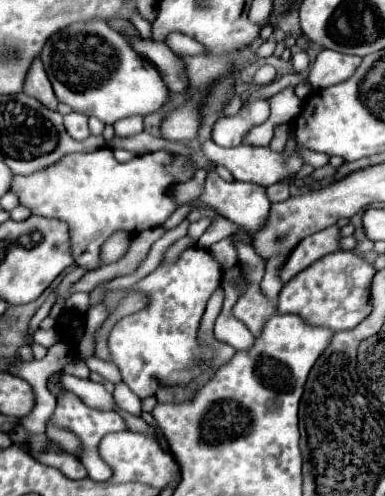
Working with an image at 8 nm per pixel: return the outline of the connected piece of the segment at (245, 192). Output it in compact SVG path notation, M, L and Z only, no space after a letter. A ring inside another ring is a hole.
M215 170L207 172L205 184L203 184L203 192L193 202L207 204L209 208L219 212L221 216L233 220L235 224L239 224L241 228L247 228L247 230L259 230L265 224L267 214L269 214L269 206L271 206L263 186L247 184L247 182L237 182L237 180L235 182L225 182Z

